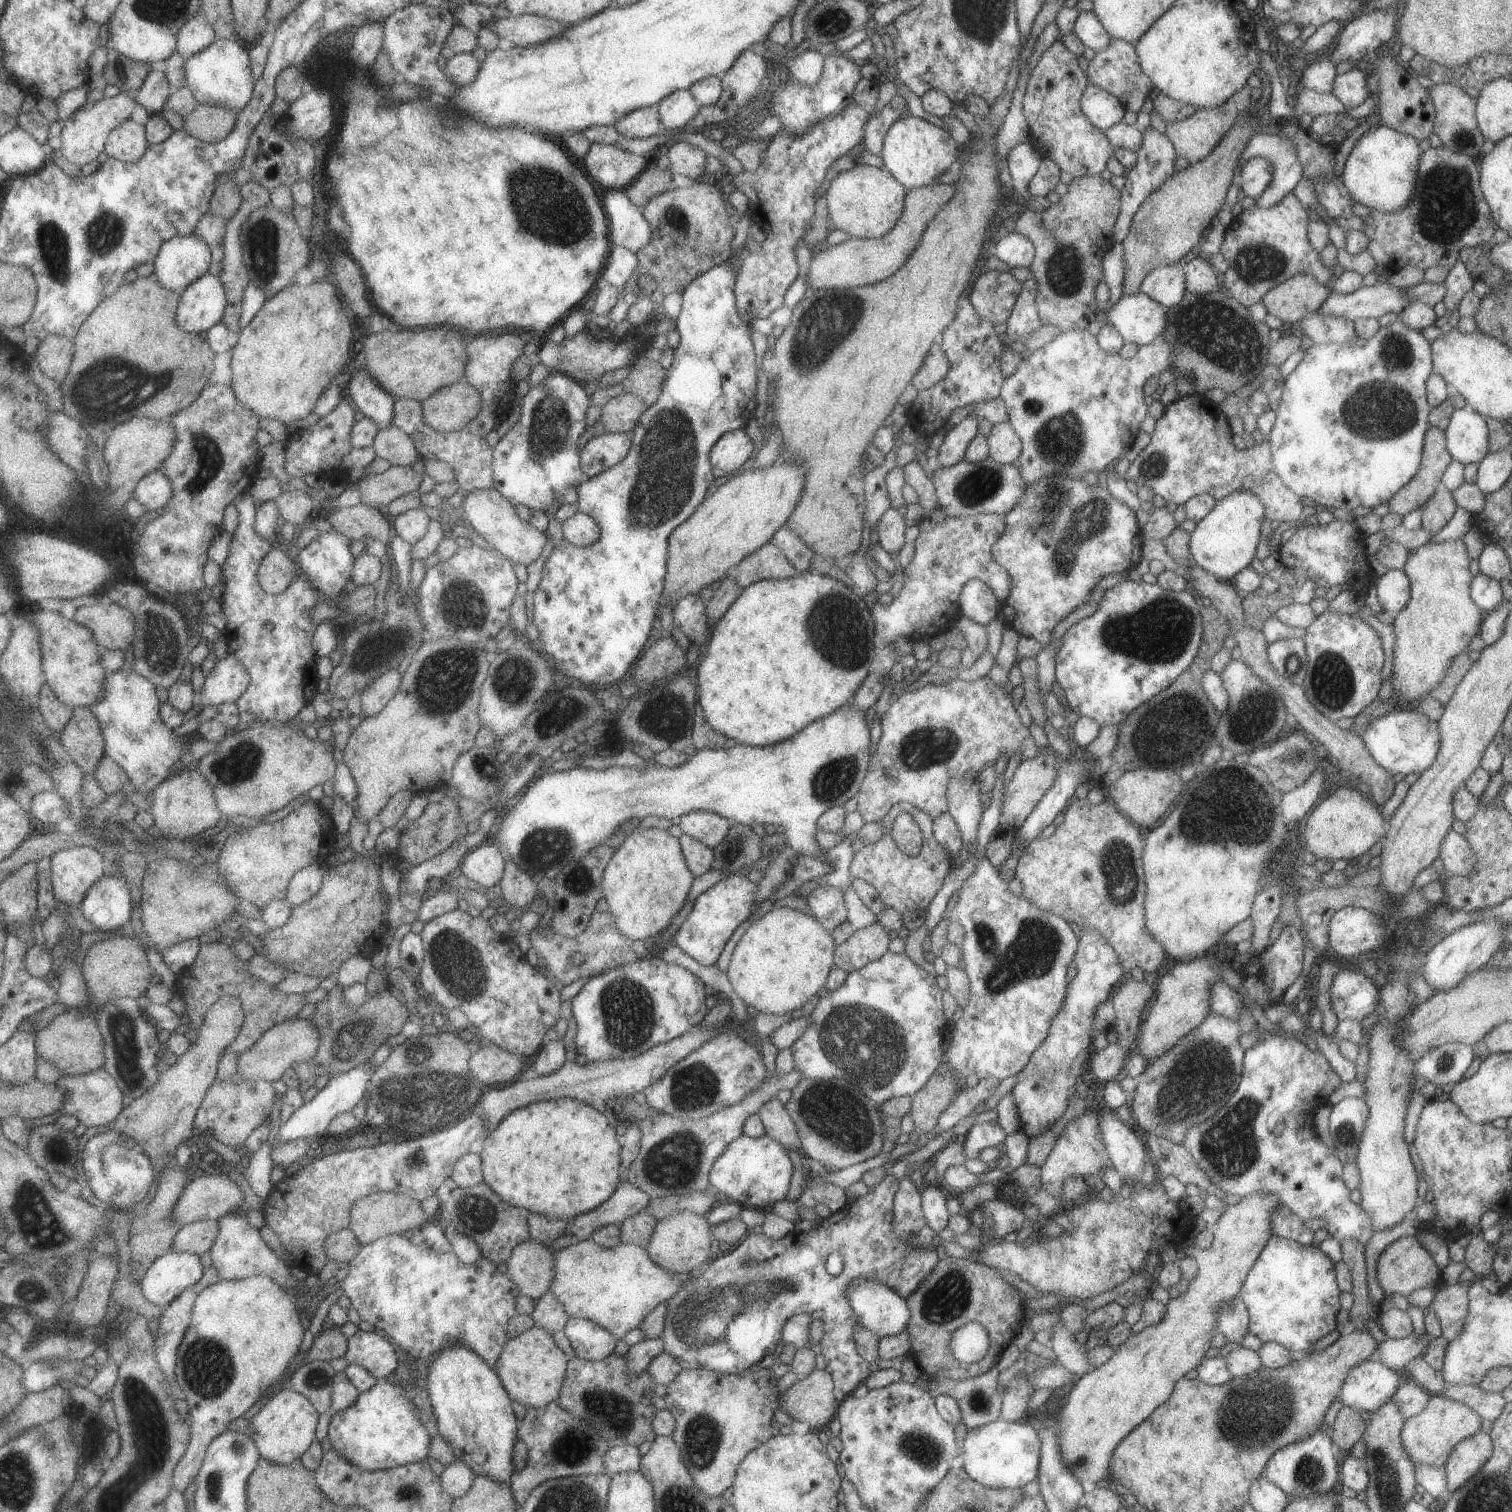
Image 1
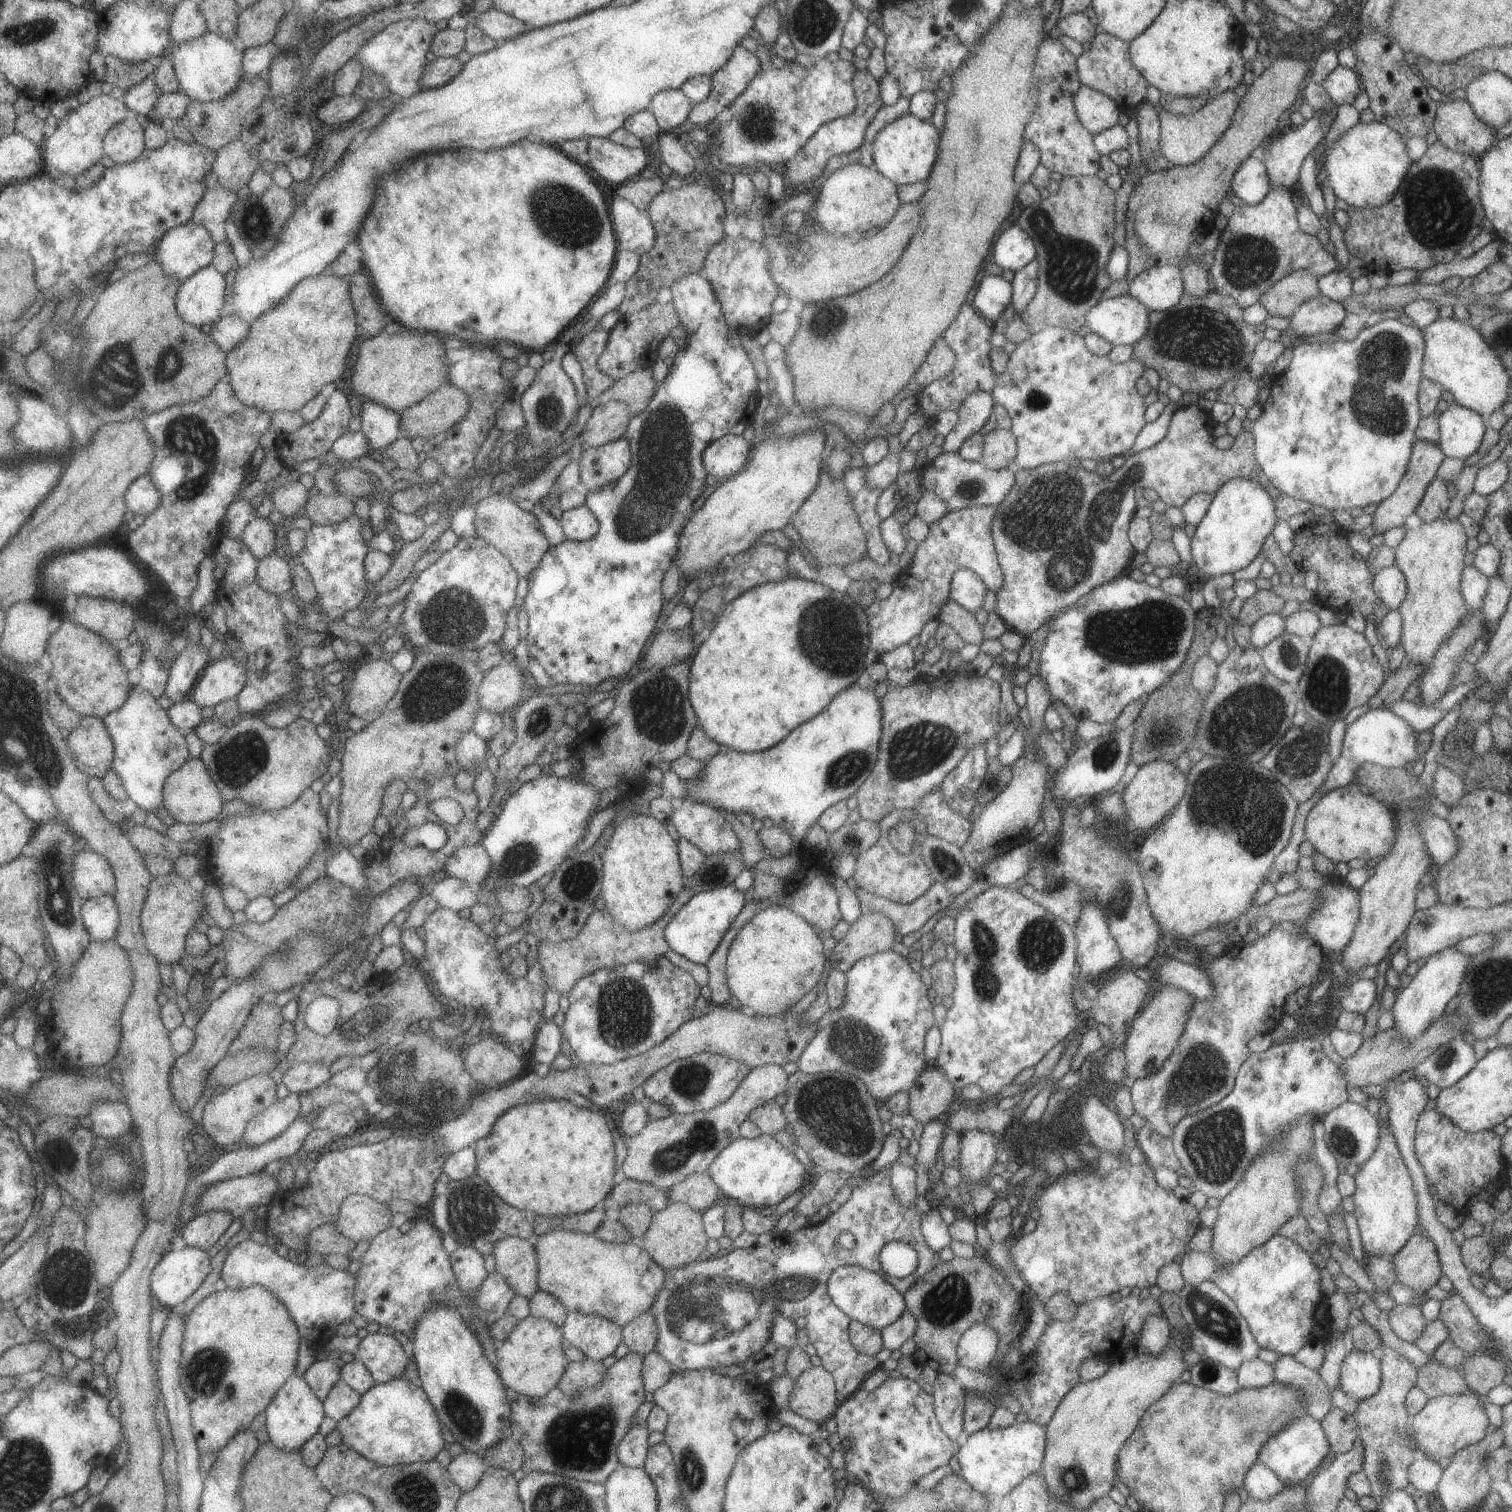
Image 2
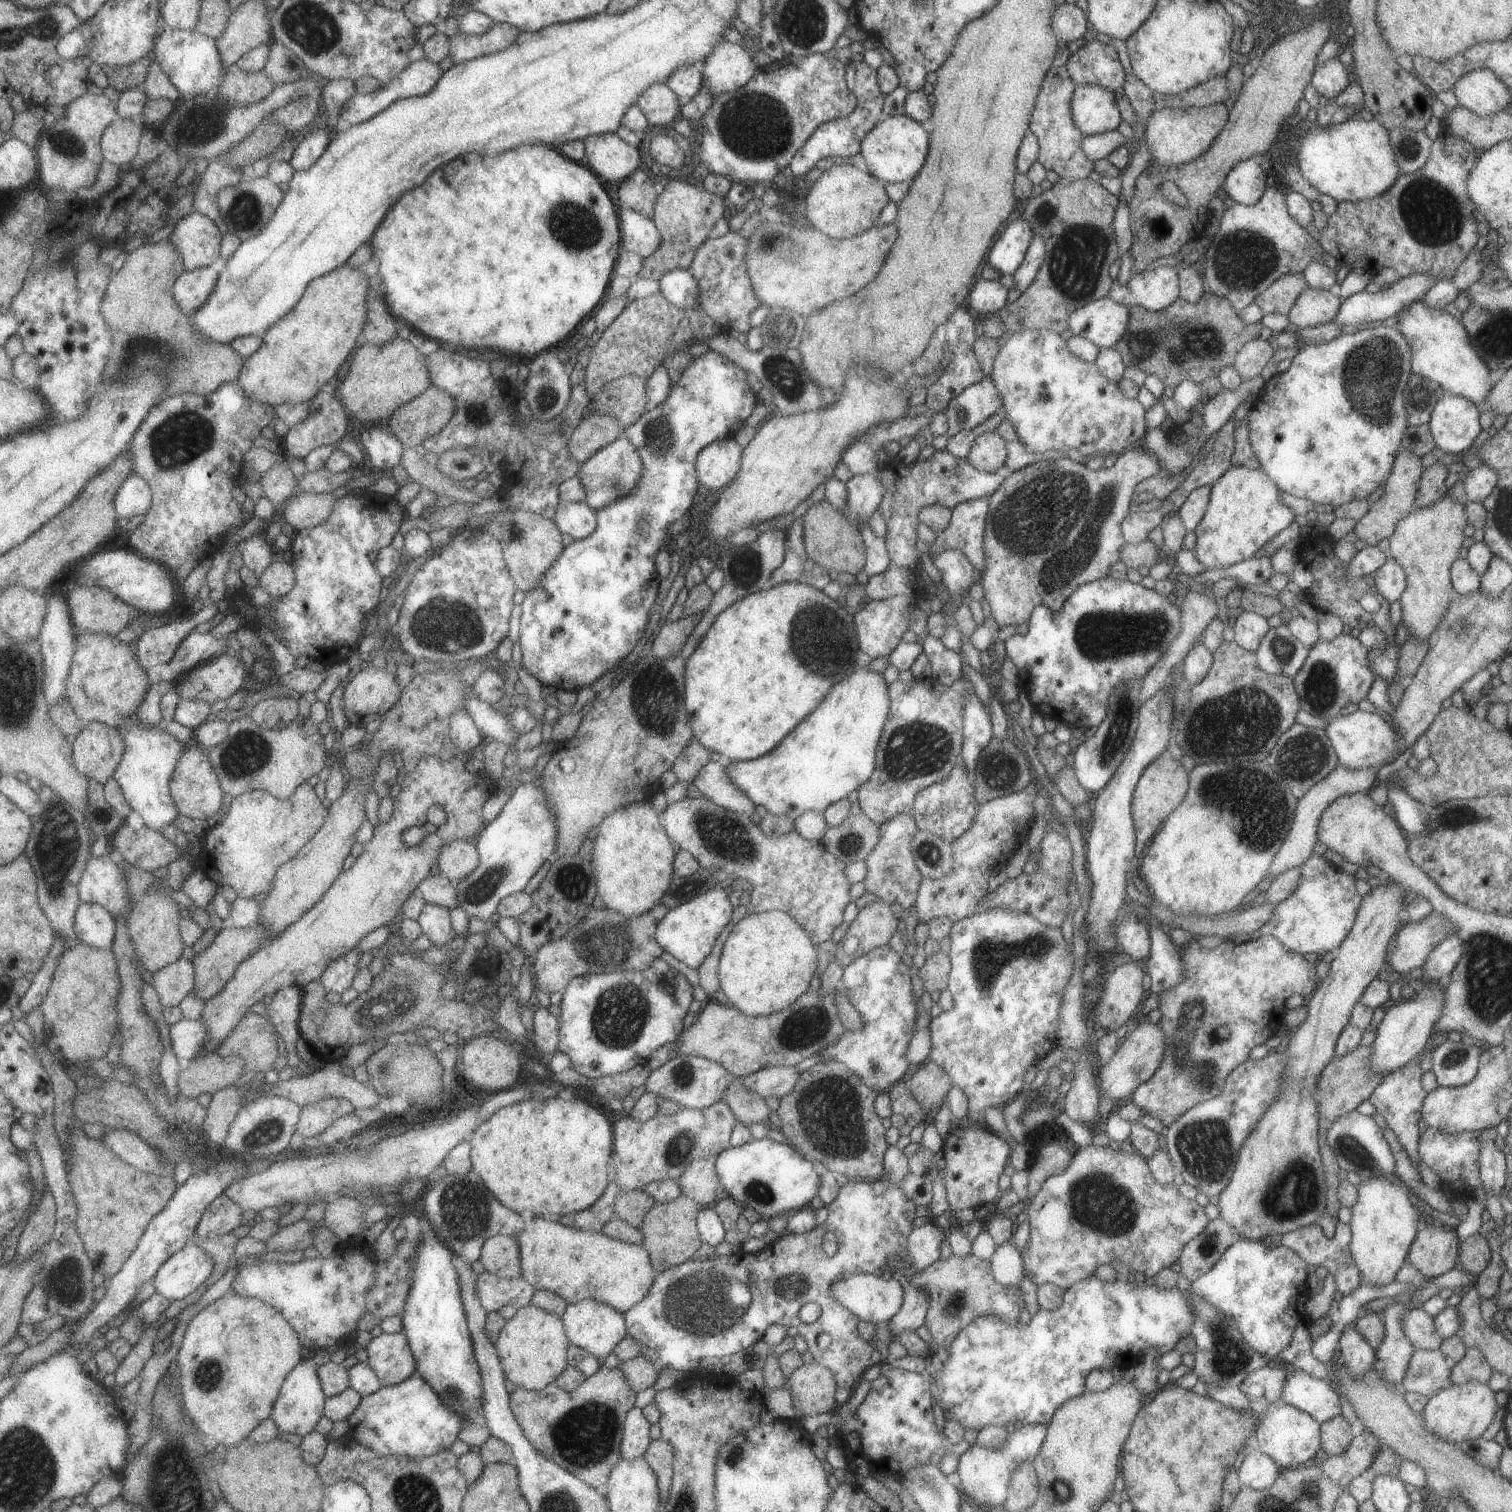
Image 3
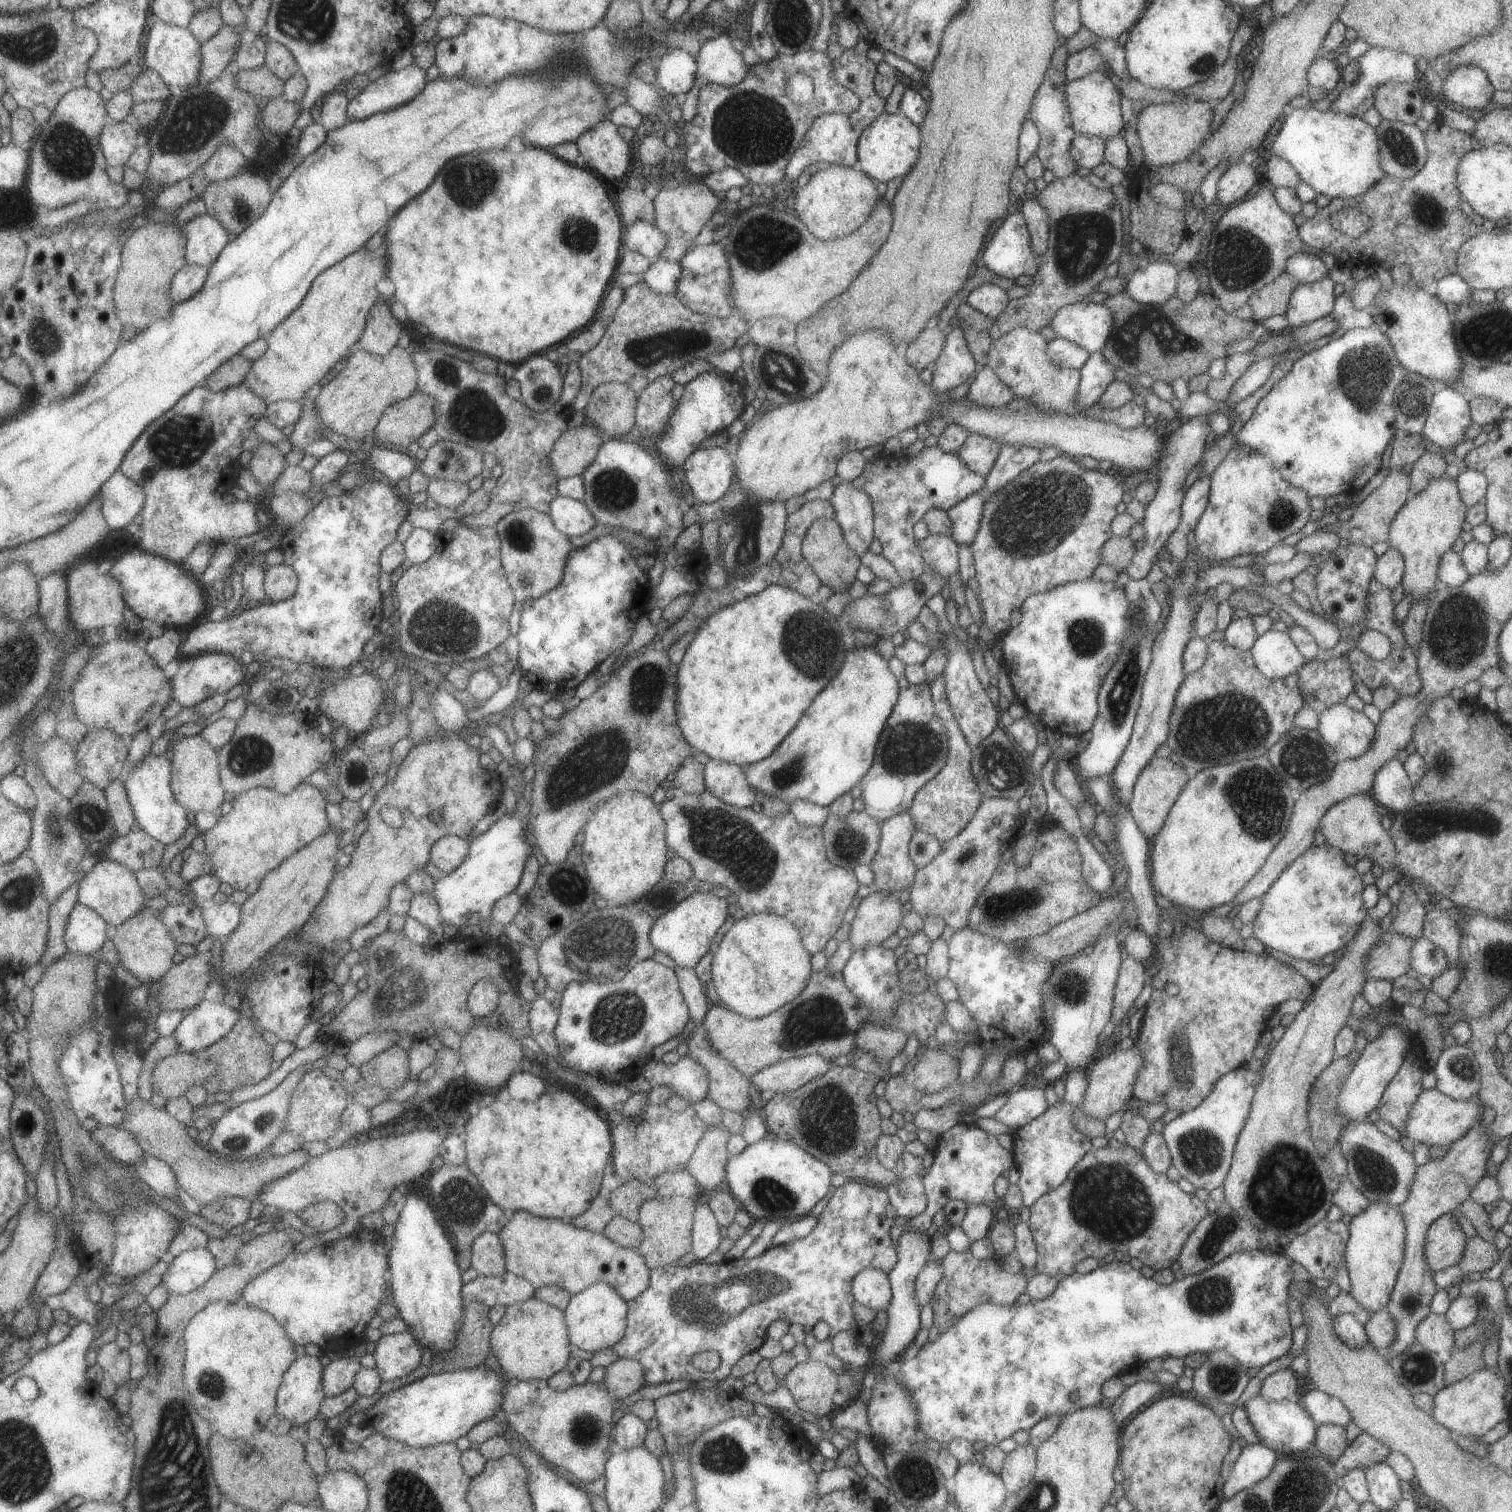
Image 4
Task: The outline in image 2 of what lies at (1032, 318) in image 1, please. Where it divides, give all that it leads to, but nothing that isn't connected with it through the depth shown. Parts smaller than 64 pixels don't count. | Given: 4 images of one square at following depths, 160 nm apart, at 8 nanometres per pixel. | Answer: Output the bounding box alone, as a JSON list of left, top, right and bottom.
[1010,259,1038,317]

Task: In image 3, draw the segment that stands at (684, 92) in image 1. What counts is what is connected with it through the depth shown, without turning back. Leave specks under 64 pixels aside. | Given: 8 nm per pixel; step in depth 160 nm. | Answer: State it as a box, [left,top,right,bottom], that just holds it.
[636,84,680,126]

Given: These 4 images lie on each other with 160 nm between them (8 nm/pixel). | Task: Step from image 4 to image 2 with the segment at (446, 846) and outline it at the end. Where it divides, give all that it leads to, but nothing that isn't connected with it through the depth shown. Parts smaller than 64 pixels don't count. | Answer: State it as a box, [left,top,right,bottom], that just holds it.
[446,842,491,887]

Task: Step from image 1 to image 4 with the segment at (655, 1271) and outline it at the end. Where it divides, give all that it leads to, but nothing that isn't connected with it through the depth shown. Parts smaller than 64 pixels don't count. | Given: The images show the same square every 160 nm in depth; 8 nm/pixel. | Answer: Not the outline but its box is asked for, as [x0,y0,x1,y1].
[498,1211,650,1303]

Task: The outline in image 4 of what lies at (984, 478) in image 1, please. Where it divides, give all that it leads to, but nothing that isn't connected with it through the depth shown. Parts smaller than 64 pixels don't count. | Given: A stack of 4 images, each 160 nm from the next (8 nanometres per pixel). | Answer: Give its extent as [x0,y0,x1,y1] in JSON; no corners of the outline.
[850,445,984,583]

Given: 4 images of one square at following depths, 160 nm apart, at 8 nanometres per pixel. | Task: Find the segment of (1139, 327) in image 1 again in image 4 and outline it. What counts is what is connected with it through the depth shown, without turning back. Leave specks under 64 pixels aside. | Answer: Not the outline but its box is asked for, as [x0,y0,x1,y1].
[1049,301,1113,354]

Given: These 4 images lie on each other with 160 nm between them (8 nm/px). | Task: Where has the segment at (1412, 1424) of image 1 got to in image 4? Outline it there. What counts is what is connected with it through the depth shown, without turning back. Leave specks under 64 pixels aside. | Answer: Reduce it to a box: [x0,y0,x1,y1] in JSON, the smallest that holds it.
[1431,1366,1509,1438]

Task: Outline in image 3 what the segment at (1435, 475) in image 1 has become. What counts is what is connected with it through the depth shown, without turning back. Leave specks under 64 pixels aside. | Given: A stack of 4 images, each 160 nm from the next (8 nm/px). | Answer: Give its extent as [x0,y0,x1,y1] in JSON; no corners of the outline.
[1353,449,1424,545]

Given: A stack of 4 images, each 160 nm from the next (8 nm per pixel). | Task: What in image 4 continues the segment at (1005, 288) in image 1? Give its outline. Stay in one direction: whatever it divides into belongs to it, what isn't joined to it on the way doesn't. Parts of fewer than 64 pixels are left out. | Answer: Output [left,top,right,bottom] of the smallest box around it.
[966,283,1008,320]

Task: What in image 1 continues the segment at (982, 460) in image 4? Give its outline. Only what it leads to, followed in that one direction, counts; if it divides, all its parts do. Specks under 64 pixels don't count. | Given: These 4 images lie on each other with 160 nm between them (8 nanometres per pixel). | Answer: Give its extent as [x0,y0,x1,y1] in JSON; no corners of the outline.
[986,422,1021,465]

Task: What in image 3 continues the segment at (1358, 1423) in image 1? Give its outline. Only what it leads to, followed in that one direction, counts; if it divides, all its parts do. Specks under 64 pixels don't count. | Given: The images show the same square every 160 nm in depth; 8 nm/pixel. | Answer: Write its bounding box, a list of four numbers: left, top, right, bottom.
[1320,1415,1353,1456]

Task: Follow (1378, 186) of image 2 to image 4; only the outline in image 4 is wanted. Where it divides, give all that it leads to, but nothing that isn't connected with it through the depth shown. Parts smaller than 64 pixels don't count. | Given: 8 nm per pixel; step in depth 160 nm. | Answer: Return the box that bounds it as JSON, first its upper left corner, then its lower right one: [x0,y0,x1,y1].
[1269,106,1385,199]

